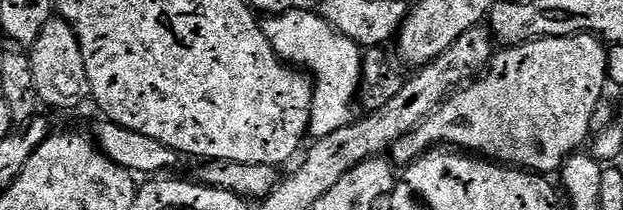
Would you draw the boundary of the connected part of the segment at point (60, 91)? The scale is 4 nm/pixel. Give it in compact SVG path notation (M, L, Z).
M55 18L40 30L40 38L29 49L30 69L36 82L39 101L54 108L74 108L82 99L90 96L88 70L84 66L84 54L74 33L74 27L66 20Z

